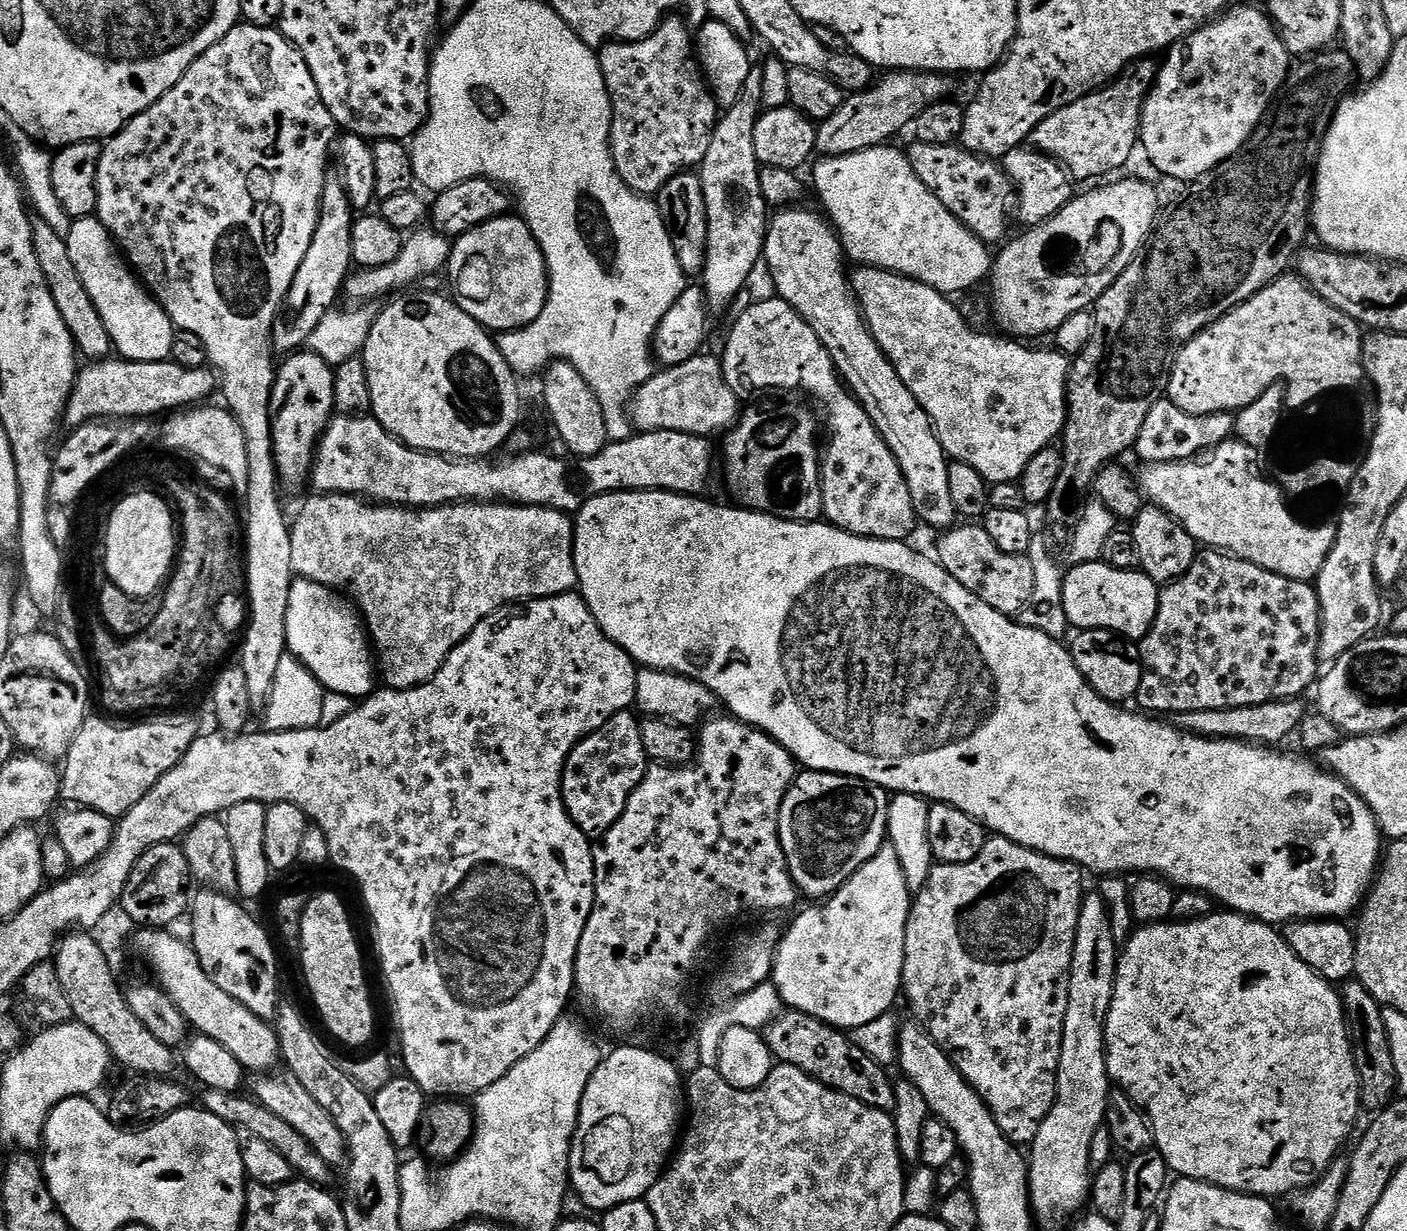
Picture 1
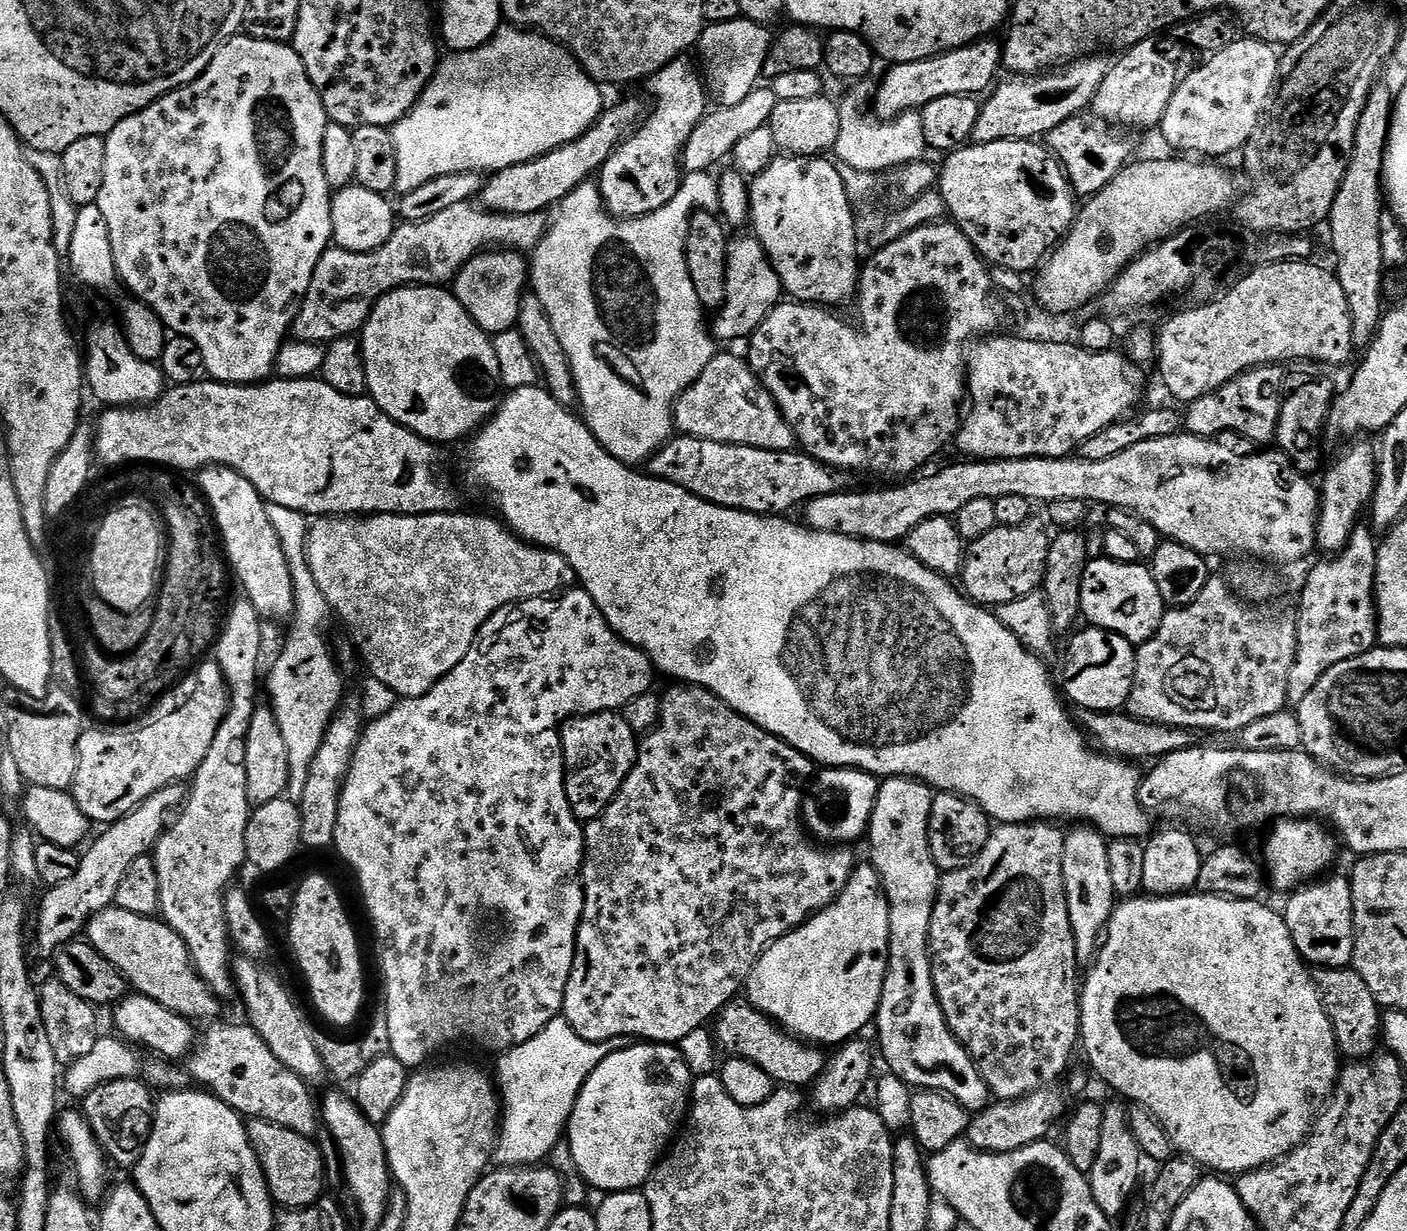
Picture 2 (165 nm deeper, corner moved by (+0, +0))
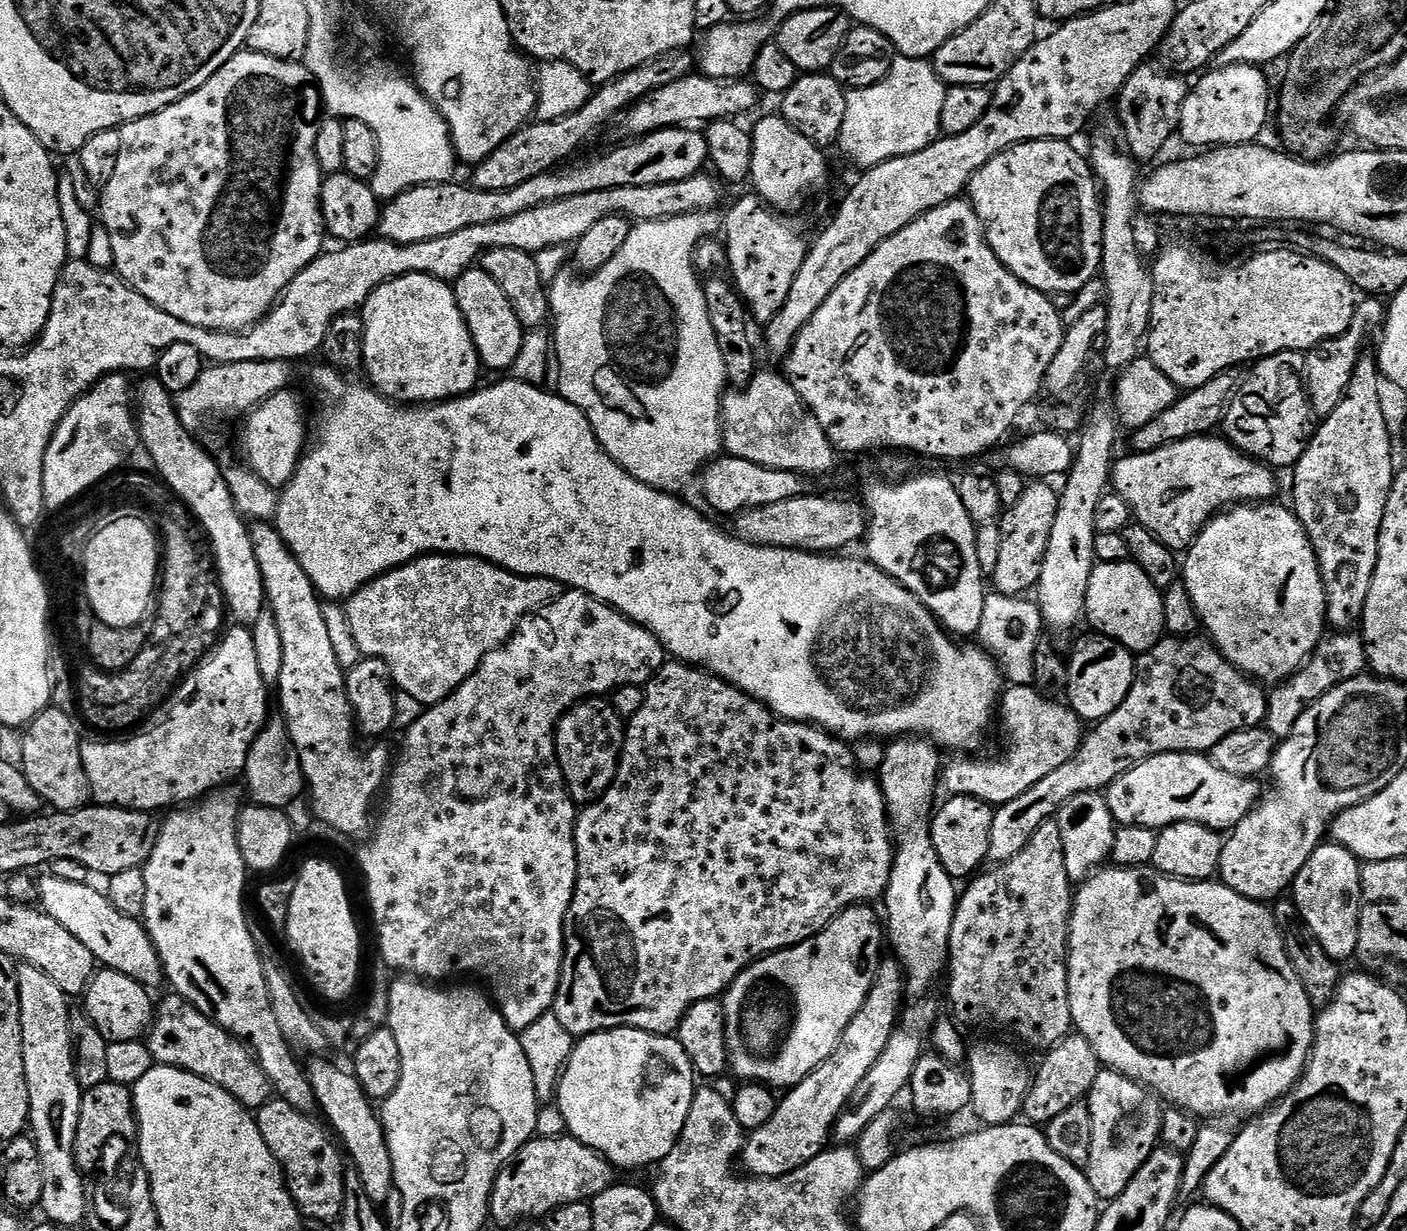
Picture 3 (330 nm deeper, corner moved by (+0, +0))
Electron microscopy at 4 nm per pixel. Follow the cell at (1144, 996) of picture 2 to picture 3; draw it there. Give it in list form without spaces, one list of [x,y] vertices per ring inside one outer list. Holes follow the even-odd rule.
[[[1104,866],[1075,889],[1072,917],[1068,920],[1068,997],[1075,1031],[1094,1046],[1094,1054],[1105,1069],[1121,1072],[1147,1086],[1173,1108],[1183,1108],[1197,1118],[1260,1115],[1276,1103],[1304,1073],[1316,1033],[1316,1016],[1298,974],[1286,954],[1284,935],[1271,911],[1261,901],[1242,898],[1219,882],[1193,882],[1163,876],[1155,868],[1117,868]]]

